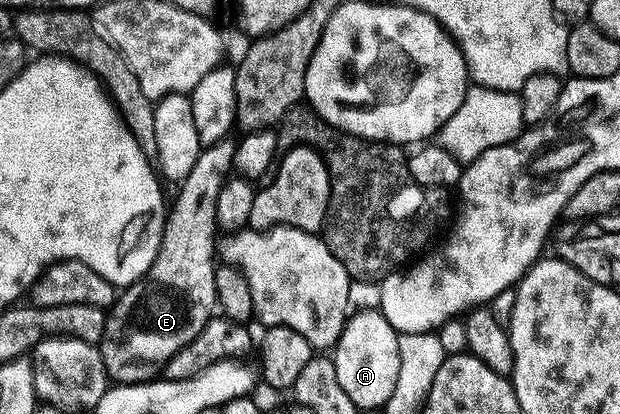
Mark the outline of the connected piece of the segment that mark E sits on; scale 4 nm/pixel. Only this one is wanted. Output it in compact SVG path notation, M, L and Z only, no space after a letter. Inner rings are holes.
M225 139L214 143L213 145L206 145L201 148L198 159L194 163L193 169L190 170L190 175L186 175L184 181L179 182L176 193L176 198L171 198L170 208L167 210L164 219L164 234L162 235L162 243L158 247L158 255L154 259L154 263L150 267L150 271L146 271L146 275L142 279L138 279L133 285L127 286L117 296L116 304L111 309L107 310L104 319L104 334L98 346L104 366L108 372L109 378L113 382L123 383L125 385L136 385L139 381L151 381L157 376L158 370L169 361L172 356L178 351L182 351L182 347L186 347L198 334L206 327L206 323L212 320L214 314L217 312L218 306L216 303L216 288L214 287L214 275L218 268L218 226L216 224L216 204L218 203L218 191L222 191L225 181L228 180L230 174L233 172L232 164L234 163L234 151L236 150L236 141L232 139Z

